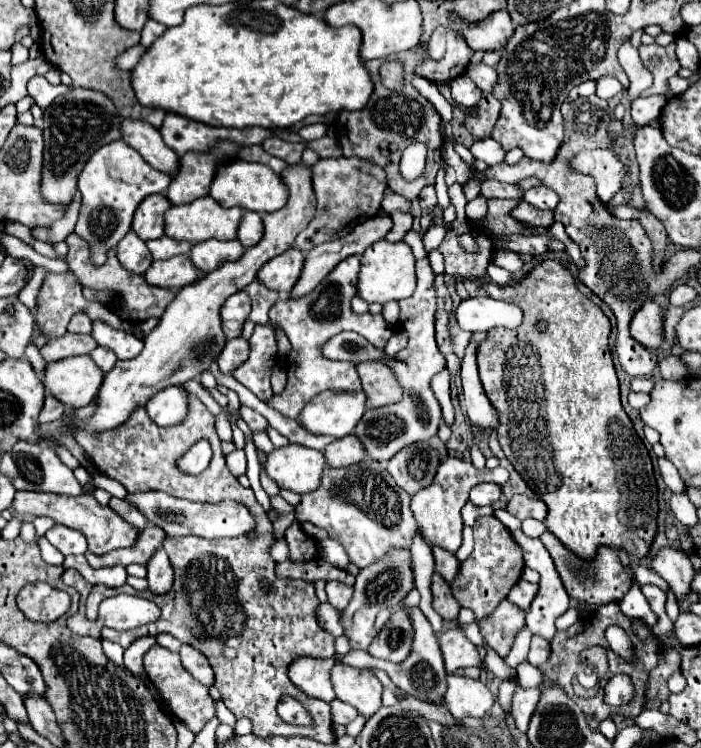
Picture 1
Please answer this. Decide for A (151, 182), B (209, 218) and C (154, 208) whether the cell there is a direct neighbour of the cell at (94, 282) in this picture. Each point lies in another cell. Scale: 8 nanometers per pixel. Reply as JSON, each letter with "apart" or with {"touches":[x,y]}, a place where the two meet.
{"A":{"touches":[89,250]},"B":"apart","C":"apart"}

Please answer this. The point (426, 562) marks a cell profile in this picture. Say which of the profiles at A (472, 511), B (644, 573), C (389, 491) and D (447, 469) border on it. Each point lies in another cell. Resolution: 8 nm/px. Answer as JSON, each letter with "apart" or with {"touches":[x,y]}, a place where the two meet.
{"A":"apart","B":"apart","C":{"touches":[412,542]},"D":{"touches":[425,540]}}

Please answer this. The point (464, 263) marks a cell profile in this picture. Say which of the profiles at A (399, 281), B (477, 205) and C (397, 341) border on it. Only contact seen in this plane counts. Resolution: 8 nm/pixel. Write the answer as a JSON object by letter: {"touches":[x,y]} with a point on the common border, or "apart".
{"A":"apart","B":{"touches":[465,213]},"C":"apart"}

